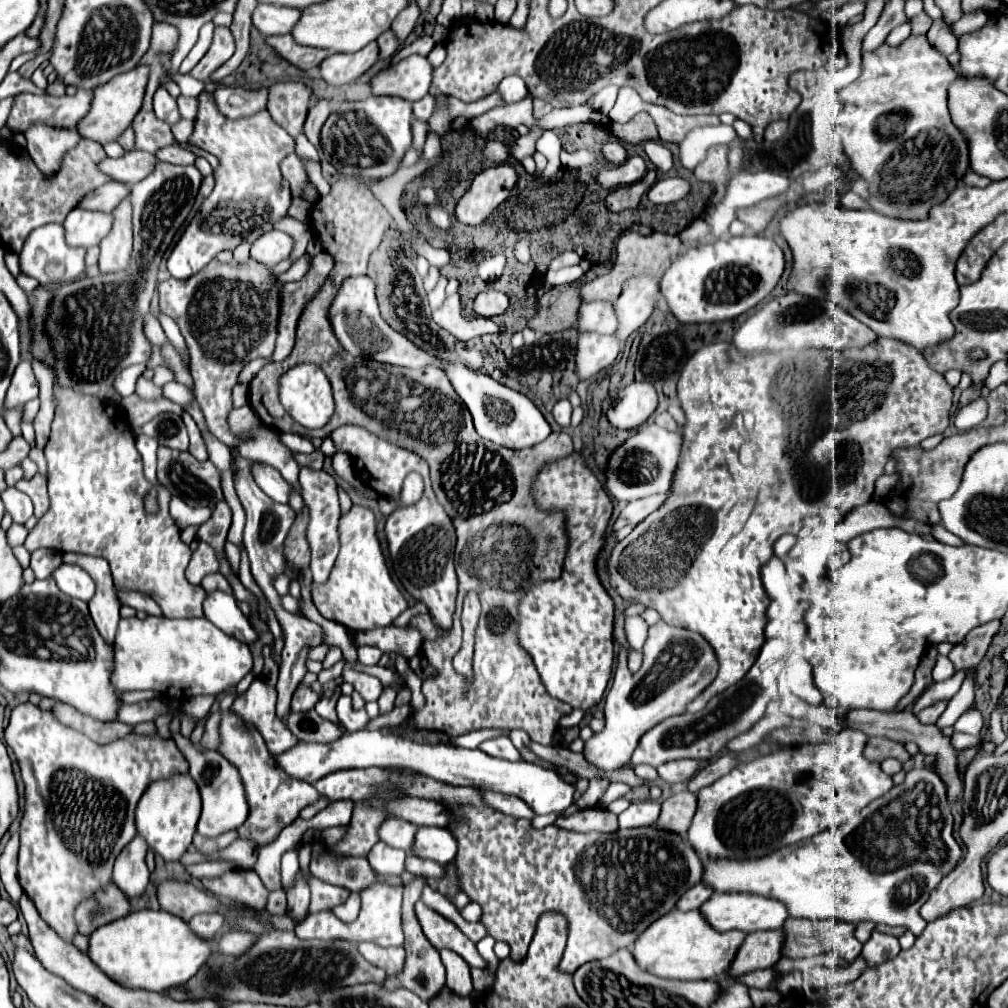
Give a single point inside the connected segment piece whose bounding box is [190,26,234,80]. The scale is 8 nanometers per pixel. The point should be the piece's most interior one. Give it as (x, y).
(222, 48)

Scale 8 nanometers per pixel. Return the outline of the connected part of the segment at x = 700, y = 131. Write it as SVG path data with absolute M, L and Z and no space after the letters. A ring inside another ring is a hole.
M726 124L718 126L704 126L704 128L694 128L692 132L686 134L686 138L678 144L678 158L680 164L686 170L694 170L700 162L706 150L714 144L730 144L736 138L736 130Z

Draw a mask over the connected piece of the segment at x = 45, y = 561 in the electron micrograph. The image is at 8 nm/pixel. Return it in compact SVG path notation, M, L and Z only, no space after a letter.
M38 548L30 554L30 568L36 578L48 578L62 564L62 554L50 548Z

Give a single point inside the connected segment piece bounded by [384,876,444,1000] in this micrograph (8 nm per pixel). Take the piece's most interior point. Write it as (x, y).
(424, 975)

